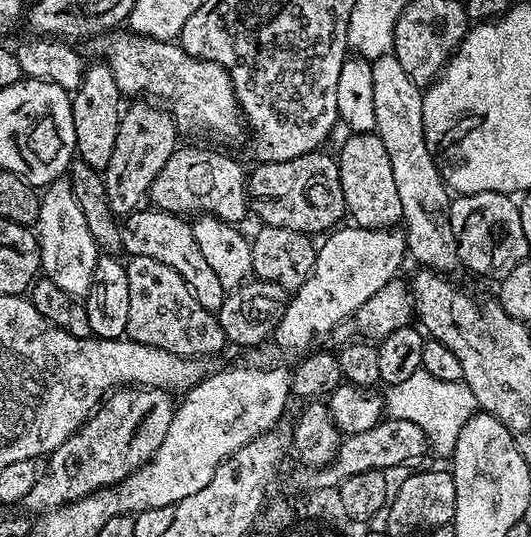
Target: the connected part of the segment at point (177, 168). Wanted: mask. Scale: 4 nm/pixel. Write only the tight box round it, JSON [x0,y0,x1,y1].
[148,144,248,224]

